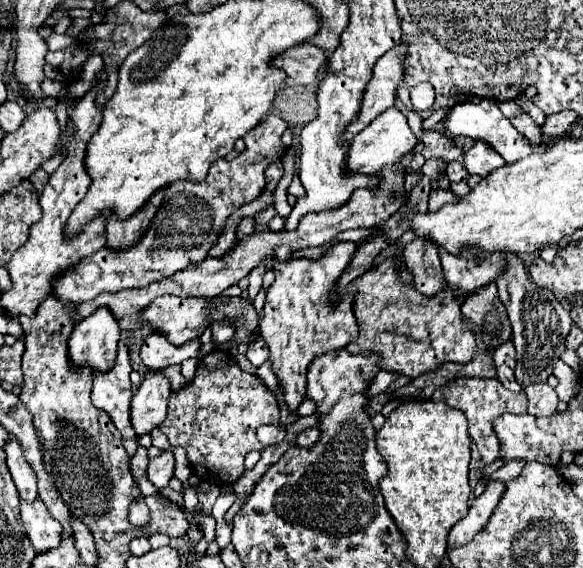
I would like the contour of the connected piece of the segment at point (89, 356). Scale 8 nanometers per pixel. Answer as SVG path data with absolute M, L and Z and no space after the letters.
M100 306L90 316L80 320L70 334L68 354L74 362L88 364L94 370L110 370L116 360L120 326L108 306Z

